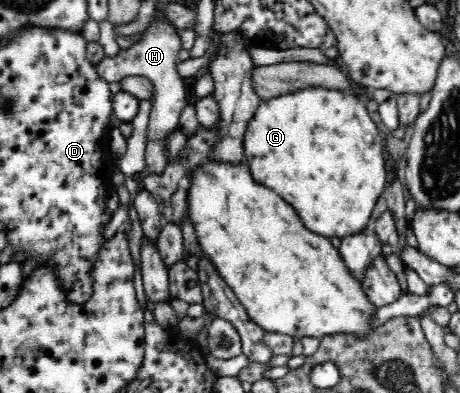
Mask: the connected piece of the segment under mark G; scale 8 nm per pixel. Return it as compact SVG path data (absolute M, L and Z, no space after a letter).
M317 87L263 100L248 121L244 155L253 179L289 201L307 229L341 239L362 232L371 223L371 211L384 192L390 173L384 139L358 95Z

